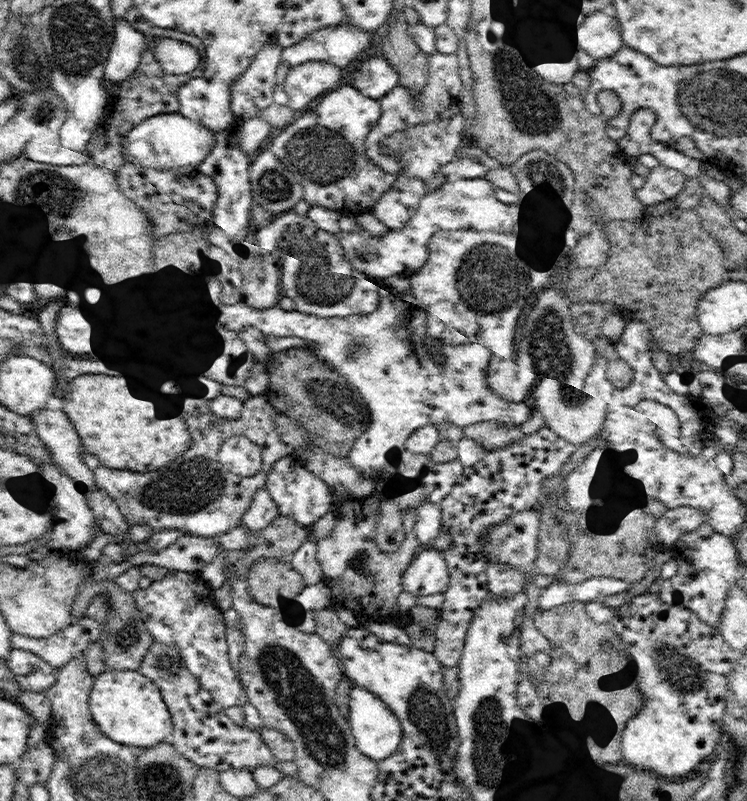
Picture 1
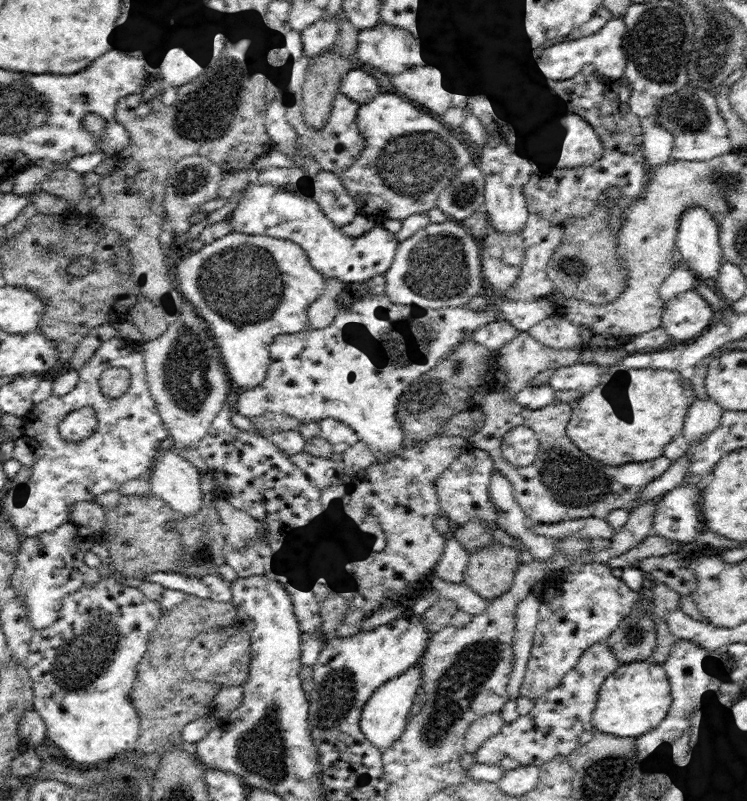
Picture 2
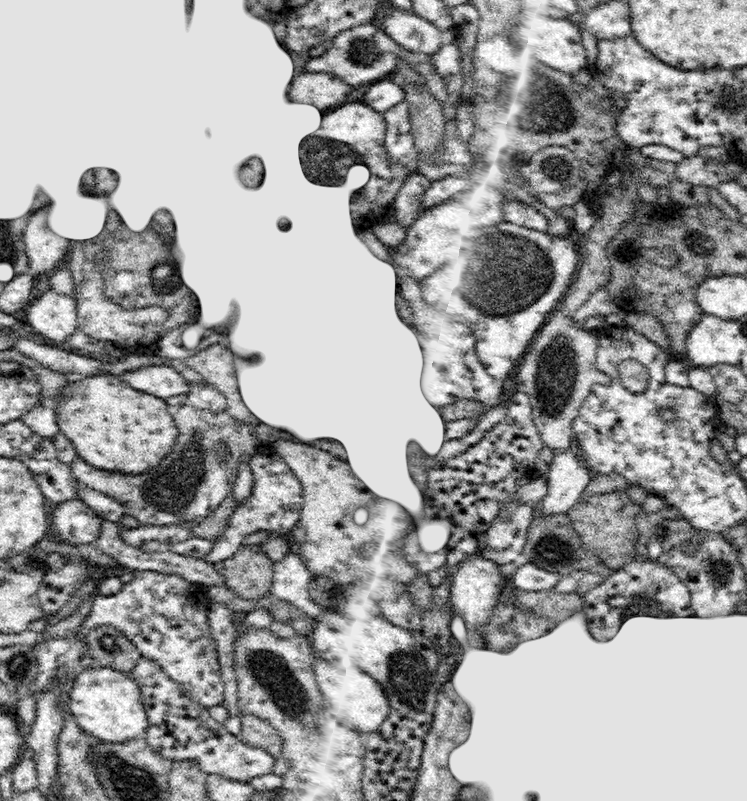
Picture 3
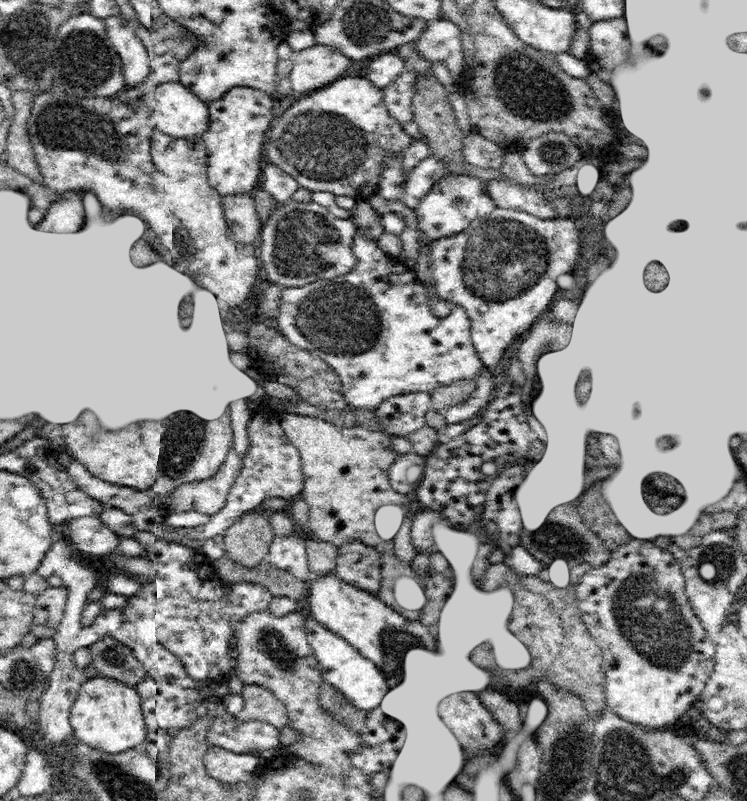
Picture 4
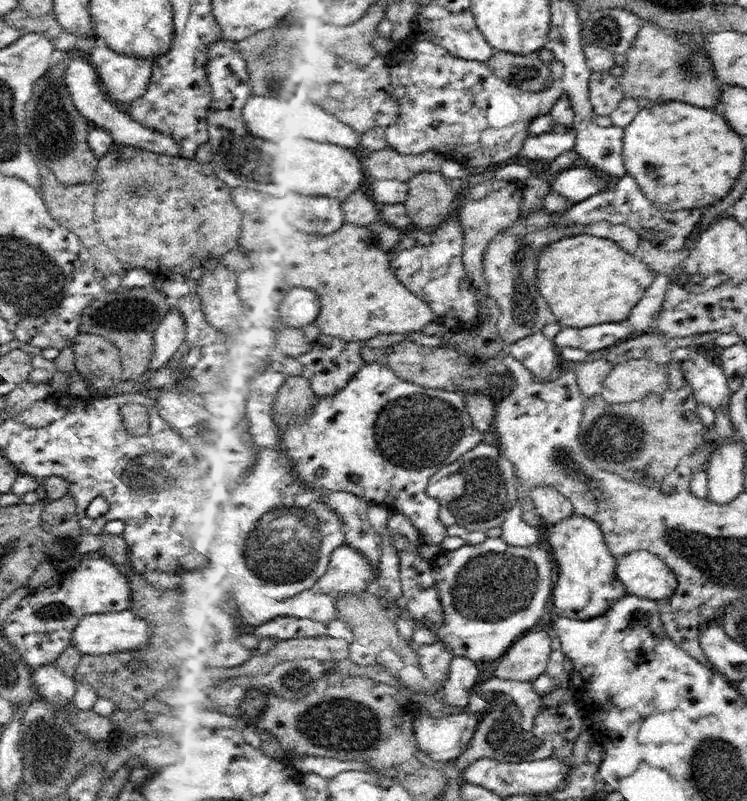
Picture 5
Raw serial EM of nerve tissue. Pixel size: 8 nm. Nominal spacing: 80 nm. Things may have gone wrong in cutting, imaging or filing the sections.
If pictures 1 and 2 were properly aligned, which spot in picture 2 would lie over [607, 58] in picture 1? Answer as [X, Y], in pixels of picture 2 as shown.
[126, 64]

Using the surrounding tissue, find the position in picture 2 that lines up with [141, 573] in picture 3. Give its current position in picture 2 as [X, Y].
[603, 565]

